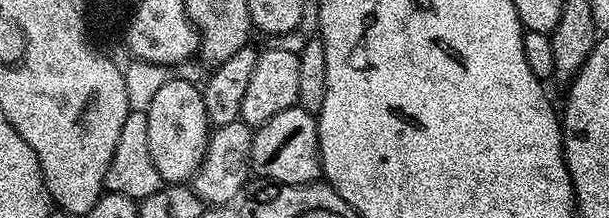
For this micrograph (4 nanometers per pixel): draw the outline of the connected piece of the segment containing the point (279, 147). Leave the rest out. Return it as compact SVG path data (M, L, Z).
M299 106L274 114L255 129L252 138L252 172L273 184L310 184L322 176L317 117Z

